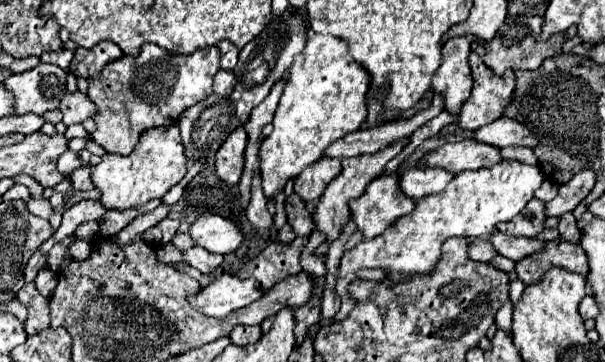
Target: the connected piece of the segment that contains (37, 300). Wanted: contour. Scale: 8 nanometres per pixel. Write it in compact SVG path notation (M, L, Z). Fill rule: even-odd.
M34 283L24 285L16 297L18 297L18 301L28 309L26 333L40 333L40 331L44 331L46 327L50 327L48 299L36 291Z

